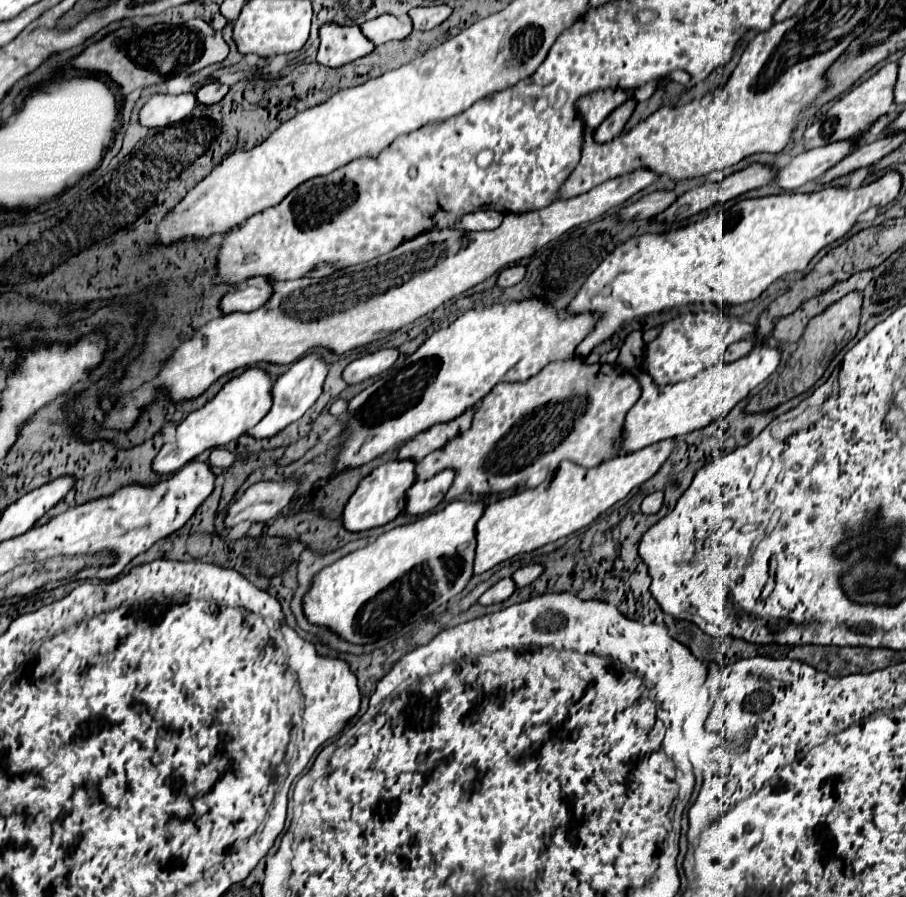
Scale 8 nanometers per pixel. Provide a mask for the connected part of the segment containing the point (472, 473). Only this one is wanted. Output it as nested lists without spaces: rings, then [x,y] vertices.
[[[580,355],[548,363],[540,373],[536,373],[528,381],[498,383],[482,399],[480,409],[476,409],[472,427],[450,439],[444,447],[432,451],[418,463],[418,479],[428,479],[438,471],[452,467],[456,471],[456,479],[452,483],[454,487],[446,495],[446,501],[452,501],[466,491],[490,495],[510,489],[536,487],[564,459],[570,459],[584,467],[596,467],[598,463],[618,455],[626,413],[640,399],[640,395],[642,389],[636,377],[620,373],[614,365],[598,365],[596,373],[592,375],[592,365],[588,365]]]

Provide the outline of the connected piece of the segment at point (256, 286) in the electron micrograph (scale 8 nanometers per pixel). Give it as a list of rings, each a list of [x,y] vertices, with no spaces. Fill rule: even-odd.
[[[250,277],[238,285],[234,285],[222,299],[220,307],[224,313],[234,313],[234,311],[254,311],[268,303],[272,297],[272,279],[268,277]]]

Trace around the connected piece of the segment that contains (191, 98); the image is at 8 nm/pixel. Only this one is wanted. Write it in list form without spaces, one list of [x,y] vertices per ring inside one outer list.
[[[196,93],[154,95],[140,111],[140,123],[154,129],[182,121],[196,107]]]

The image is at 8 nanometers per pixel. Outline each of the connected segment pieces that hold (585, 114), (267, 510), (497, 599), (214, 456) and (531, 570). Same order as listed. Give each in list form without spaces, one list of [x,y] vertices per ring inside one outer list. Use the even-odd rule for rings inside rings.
[[[596,91],[590,95],[584,95],[578,103],[576,103],[576,111],[580,115],[580,119],[584,121],[586,127],[596,129],[600,121],[604,121],[604,117],[618,107],[618,103],[624,103],[630,97],[630,93],[626,91]]]
[[[286,477],[284,481],[260,481],[244,491],[244,495],[228,509],[226,525],[234,527],[240,521],[262,521],[276,517],[294,497],[300,479]]]
[[[506,577],[506,579],[500,579],[496,585],[492,585],[480,599],[478,599],[478,603],[480,605],[492,605],[492,603],[502,603],[504,599],[508,599],[510,595],[512,595],[512,591],[514,591],[516,587],[514,587],[514,583],[512,583],[512,579],[510,577]]]
[[[216,447],[216,449],[212,449],[210,451],[210,457],[208,457],[208,465],[212,465],[212,467],[230,467],[232,463],[234,463],[234,453],[230,453],[230,451],[226,451],[226,449],[222,449],[222,447]]]
[[[526,565],[526,567],[520,567],[514,575],[512,575],[512,579],[514,579],[514,583],[516,583],[516,587],[524,587],[524,585],[530,585],[538,575],[542,573],[542,565]]]

